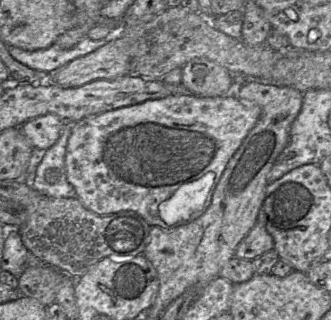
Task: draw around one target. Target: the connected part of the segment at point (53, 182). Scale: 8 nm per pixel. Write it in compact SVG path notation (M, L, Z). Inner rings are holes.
M66 123L60 138L45 151L37 166L31 186L38 192L55 198L73 198L76 192L66 177L65 156L74 123Z

